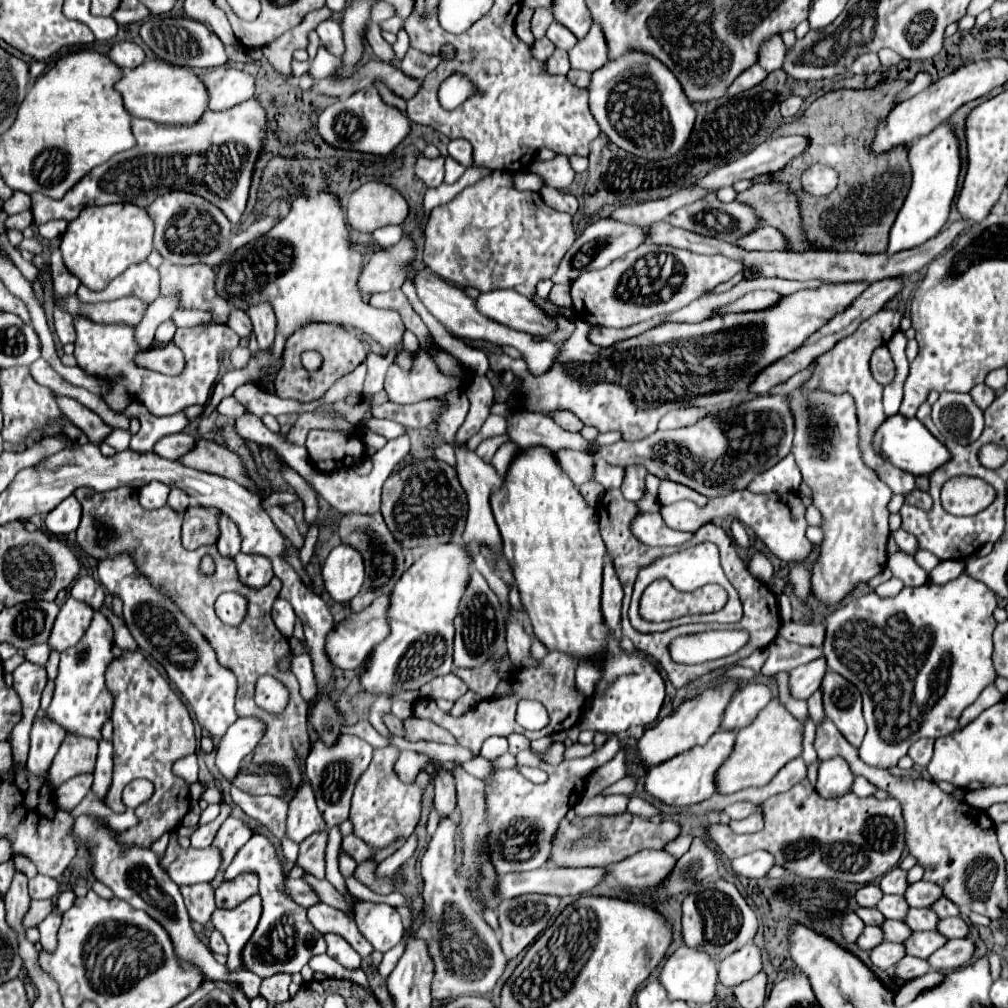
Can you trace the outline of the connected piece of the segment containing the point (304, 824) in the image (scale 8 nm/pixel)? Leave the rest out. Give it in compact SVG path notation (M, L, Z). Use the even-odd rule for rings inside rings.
M303 777L303 783L295 797L289 803L289 813L287 813L287 829L285 835L297 843L301 843L309 833L323 831L325 821L315 805L315 795L311 791L311 785L307 777Z

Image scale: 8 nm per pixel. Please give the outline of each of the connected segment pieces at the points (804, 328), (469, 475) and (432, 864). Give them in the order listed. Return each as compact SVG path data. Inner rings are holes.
M851 283L851 285L819 285L817 289L803 289L791 295L781 297L771 309L763 311L745 311L745 313L727 313L715 315L701 323L665 323L647 333L631 337L627 341L615 343L611 347L597 347L587 341L587 333L591 325L579 319L579 327L561 347L561 353L551 367L541 377L531 377L527 373L527 365L523 359L511 359L503 353L489 355L491 369L503 373L511 369L515 375L523 377L523 391L521 397L527 401L529 411L549 415L555 409L569 409L573 411L585 425L593 425L599 431L621 431L625 441L637 441L657 431L659 419L677 407L707 407L707 405L727 405L739 395L747 391L747 385L759 375L759 369L767 369L771 361L779 361L787 353L799 349L815 329L821 329L831 317L847 309L865 289L865 283ZM699 371L715 371L715 379L699 375Z
M465 445L455 447L455 455L457 455L459 481L461 481L461 487L467 493L467 503L469 503L469 517L467 517L467 527L465 527L463 539L465 541L477 541L477 543L483 543L483 545L491 547L493 551L499 551L501 537L499 537L499 529L495 525L495 519L493 519L493 513L491 513L491 507L489 507L489 495L493 493L493 489L501 487L501 477L495 473L493 465L479 459L473 451L467 451Z
M441 819L439 829L431 837L427 851L421 859L421 875L425 881L423 901L429 919L419 927L417 937L425 939L429 953L435 961L435 977L431 995L433 999L455 999L459 995L487 995L501 977L507 959L501 951L497 933L483 921L483 917L471 909L471 901L455 875L455 823L453 819Z

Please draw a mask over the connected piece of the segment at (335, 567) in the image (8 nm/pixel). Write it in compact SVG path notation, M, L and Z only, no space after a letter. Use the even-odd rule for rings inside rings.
M349 545L335 547L323 563L325 589L337 603L347 603L353 599L365 579L365 565L359 551Z

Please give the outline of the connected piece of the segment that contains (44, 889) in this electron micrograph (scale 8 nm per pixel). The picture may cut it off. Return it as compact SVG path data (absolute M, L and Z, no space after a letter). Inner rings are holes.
M37 875L35 879L29 881L29 897L49 899L49 897L55 897L57 891L59 891L59 883L53 877Z

